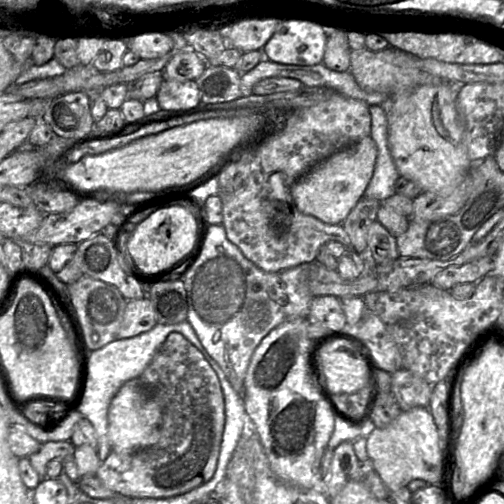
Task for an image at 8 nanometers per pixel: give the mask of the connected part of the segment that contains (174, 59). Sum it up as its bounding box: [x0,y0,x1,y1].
[163,48,207,82]

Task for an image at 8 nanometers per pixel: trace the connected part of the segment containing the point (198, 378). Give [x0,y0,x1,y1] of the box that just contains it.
[95,333,225,498]

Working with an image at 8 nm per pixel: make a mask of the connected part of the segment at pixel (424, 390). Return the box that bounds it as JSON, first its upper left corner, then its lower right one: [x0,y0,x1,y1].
[391,369,432,411]

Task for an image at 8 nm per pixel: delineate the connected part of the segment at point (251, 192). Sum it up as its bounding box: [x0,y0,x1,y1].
[219,153,350,272]

